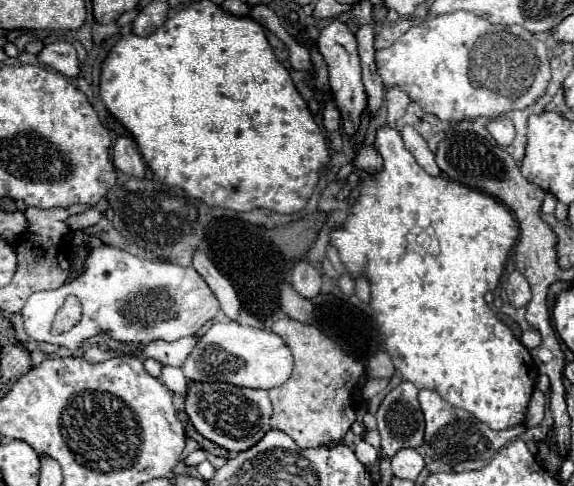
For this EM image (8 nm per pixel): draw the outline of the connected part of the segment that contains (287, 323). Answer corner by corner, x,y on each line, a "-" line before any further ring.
284,317
272,323
272,331
286,341
294,355
292,377
284,385
268,391
274,405
270,421
272,429
290,435
302,449
342,443
344,435
356,421
356,409
350,395
364,373
364,363
350,357
334,339
314,325

